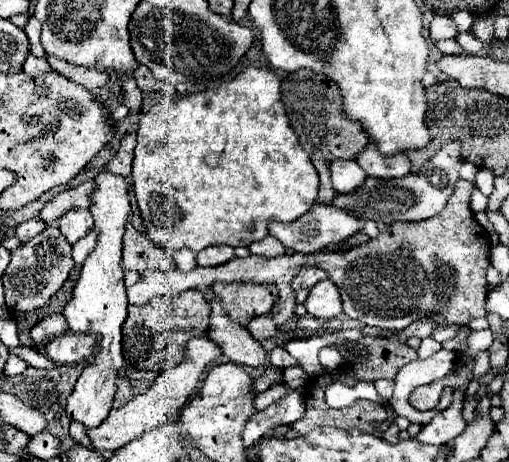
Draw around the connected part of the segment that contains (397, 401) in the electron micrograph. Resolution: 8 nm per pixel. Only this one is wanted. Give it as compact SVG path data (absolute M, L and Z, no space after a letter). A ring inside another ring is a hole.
M440 350L426 360L416 358L410 364L406 364L394 378L396 388L394 388L394 396L390 398L390 406L394 408L394 412L398 416L408 418L412 424L420 424L420 426L430 424L438 412L446 410L450 406L452 388L444 388L440 404L428 412L420 412L416 408L412 408L408 402L408 396L416 386L424 386L424 384L444 378L448 372L452 372L452 368L456 368L456 364L458 364L458 356L456 356L456 352L450 352L450 350Z

